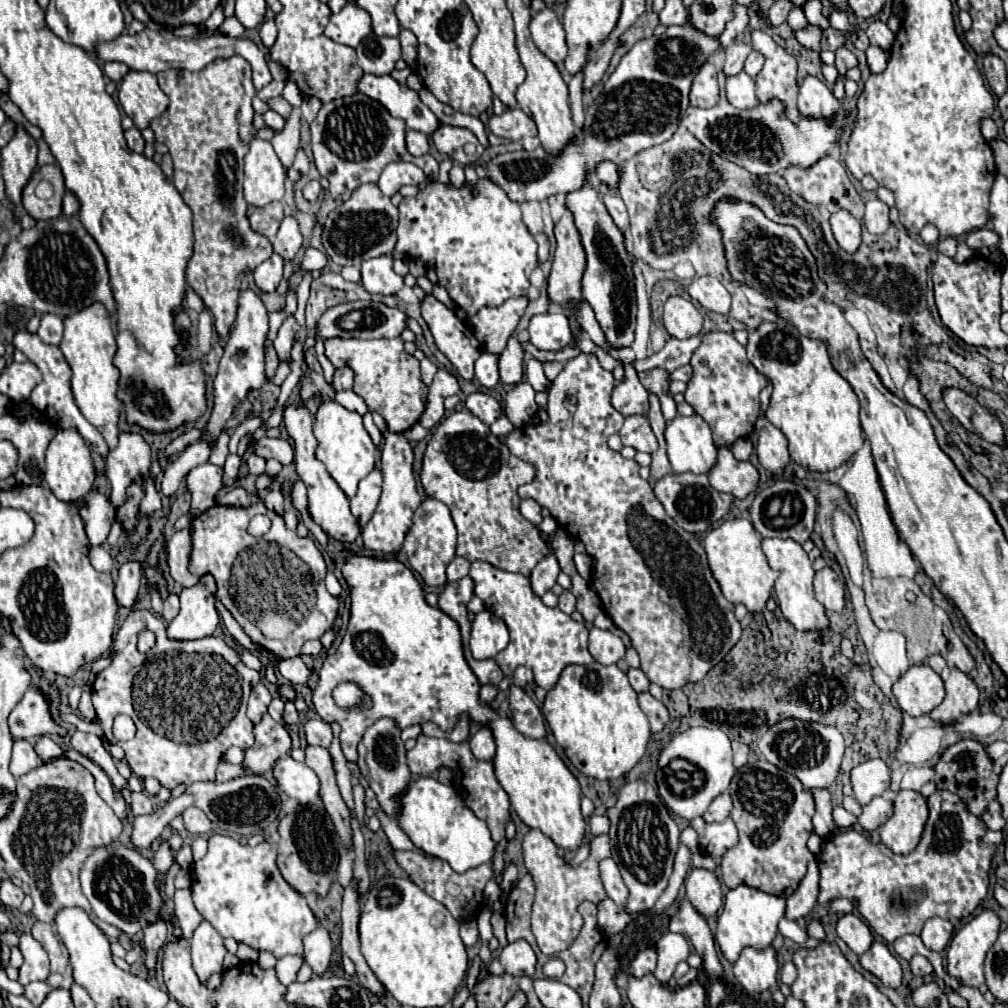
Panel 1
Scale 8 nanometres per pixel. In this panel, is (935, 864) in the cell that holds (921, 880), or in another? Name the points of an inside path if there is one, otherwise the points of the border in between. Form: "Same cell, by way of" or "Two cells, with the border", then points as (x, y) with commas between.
Same cell, by way of (925, 870)

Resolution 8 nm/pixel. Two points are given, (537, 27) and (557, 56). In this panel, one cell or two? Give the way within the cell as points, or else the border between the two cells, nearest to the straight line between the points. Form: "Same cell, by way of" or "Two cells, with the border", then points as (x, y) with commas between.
Same cell, by way of (552, 42)

